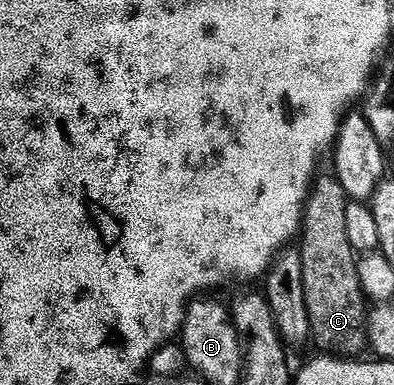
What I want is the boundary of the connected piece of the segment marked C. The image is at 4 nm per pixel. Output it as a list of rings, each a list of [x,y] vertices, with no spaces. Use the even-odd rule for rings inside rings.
[[[320,176],[312,186],[312,191],[304,206],[303,225],[301,228],[301,245],[299,255],[302,265],[302,284],[304,286],[305,307],[309,314],[312,344],[316,344],[320,352],[341,357],[359,357],[368,348],[367,299],[363,293],[358,277],[357,255],[349,245],[346,232],[345,209],[349,200],[344,187],[334,176]]]

